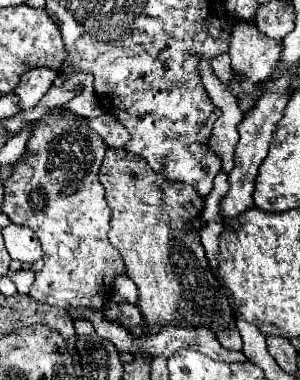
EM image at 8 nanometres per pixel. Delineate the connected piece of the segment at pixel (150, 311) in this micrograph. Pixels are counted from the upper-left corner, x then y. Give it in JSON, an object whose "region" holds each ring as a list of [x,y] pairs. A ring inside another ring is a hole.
{"region":[[[113,147],[105,153],[99,181],[105,187],[105,199],[113,211],[109,241],[121,253],[127,275],[139,289],[143,319],[149,325],[169,325],[169,321],[175,321],[175,313],[181,313],[189,321],[189,327],[205,325],[211,331],[235,327],[235,309],[229,293],[211,273],[199,233],[189,231],[189,217],[199,215],[203,209],[197,191],[185,183],[165,179],[141,157]]]}

